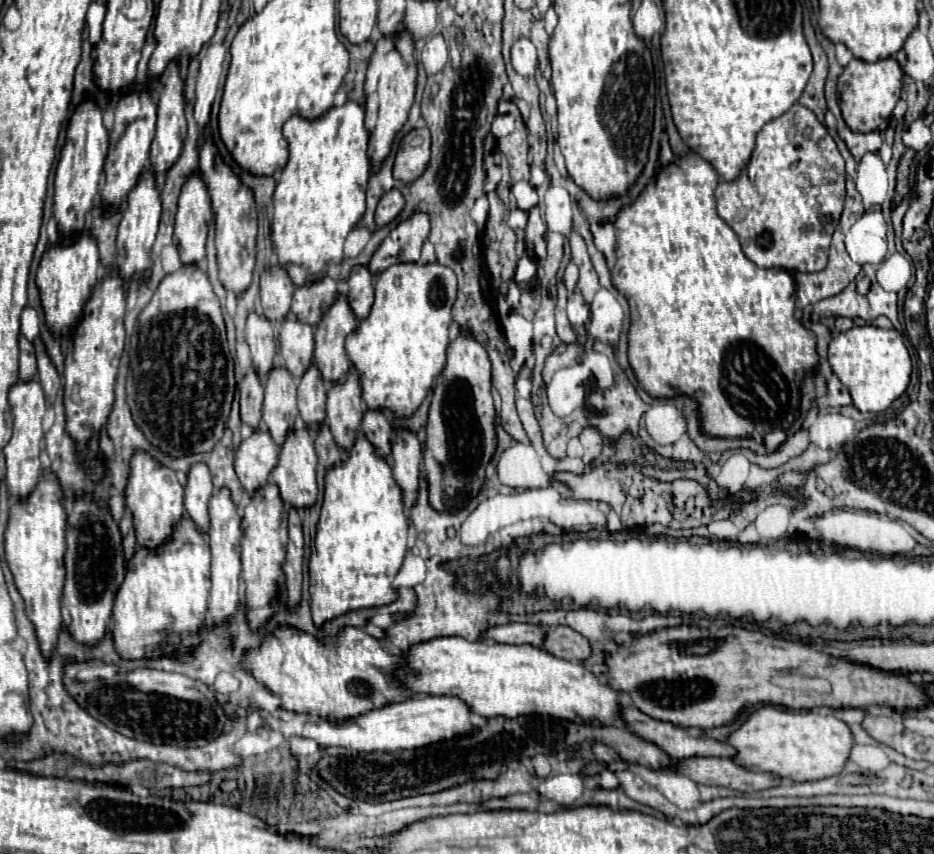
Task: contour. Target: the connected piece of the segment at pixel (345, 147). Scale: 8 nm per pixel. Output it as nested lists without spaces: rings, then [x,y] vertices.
[[[345,102],[339,108],[331,108],[317,120],[309,122],[293,116],[283,126],[283,136],[289,146],[289,162],[283,168],[281,180],[273,194],[271,244],[277,252],[279,266],[289,274],[295,286],[305,286],[321,280],[331,264],[343,262],[343,242],[365,214],[365,190],[371,170],[367,160],[369,132],[363,120],[365,110],[357,102]]]

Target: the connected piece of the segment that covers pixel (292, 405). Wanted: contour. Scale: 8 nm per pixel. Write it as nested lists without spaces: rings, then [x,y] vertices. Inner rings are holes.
[[[273,368],[265,382],[263,424],[275,444],[281,448],[295,430],[297,420],[297,382],[285,368]]]

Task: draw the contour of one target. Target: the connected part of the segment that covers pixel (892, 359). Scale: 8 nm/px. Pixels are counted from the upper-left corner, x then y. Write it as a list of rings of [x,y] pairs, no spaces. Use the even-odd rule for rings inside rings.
[[[853,326],[841,332],[829,344],[829,364],[835,376],[847,386],[853,404],[861,412],[883,412],[897,400],[911,376],[911,358],[897,330],[883,330],[875,326]]]

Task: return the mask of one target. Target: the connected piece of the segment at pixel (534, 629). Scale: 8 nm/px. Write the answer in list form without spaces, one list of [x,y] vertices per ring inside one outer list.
[[[505,624],[505,626],[493,626],[485,640],[495,640],[501,644],[533,644],[541,646],[547,638],[547,630],[543,626],[535,624]]]

